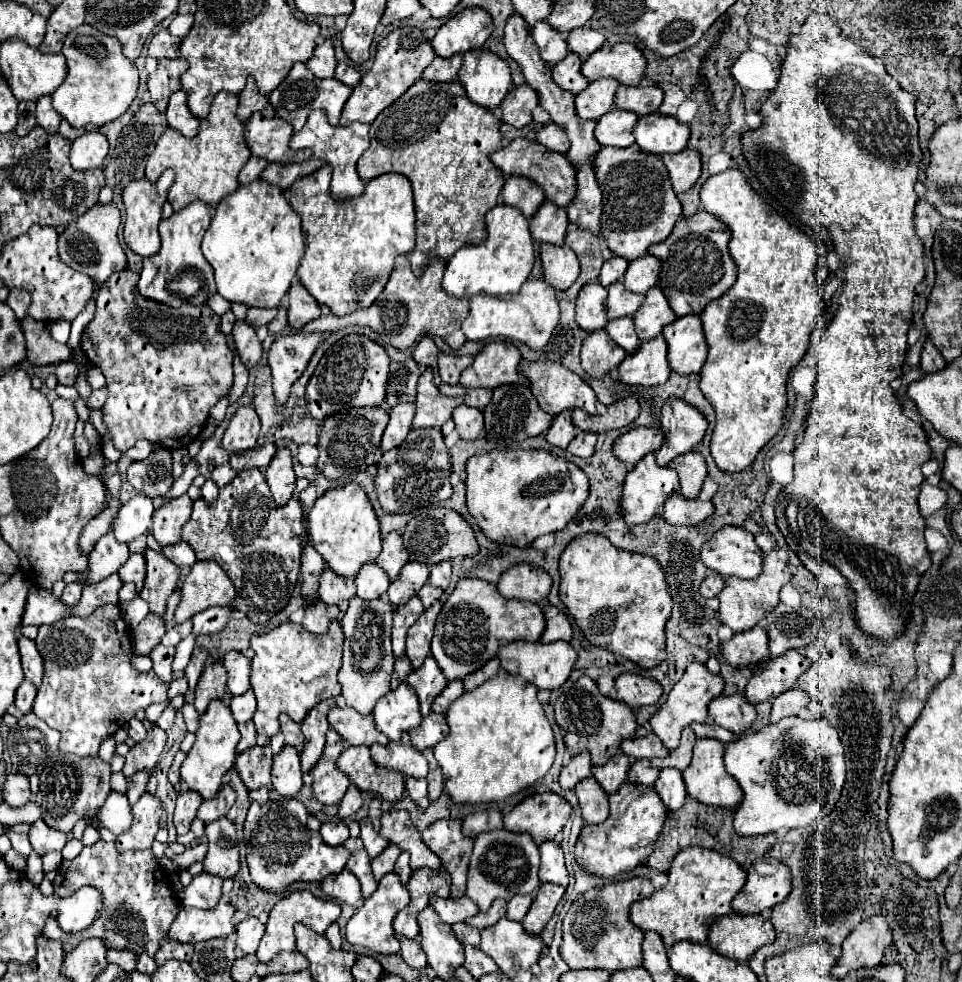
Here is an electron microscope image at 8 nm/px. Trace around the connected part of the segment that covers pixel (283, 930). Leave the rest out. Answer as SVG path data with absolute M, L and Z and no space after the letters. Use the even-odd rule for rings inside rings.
M308 890L292 892L290 896L286 896L280 902L276 902L274 908L270 910L270 918L268 918L268 924L266 924L266 934L260 940L260 946L258 946L258 952L256 952L258 960L260 962L268 962L268 960L272 960L282 950L288 950L288 952L294 950L296 948L294 946L294 924L296 922L302 922L302 924L310 926L314 932L322 934L322 932L326 932L326 928L332 922L336 922L338 916L340 916L340 906L336 902L320 900L312 892L308 892Z

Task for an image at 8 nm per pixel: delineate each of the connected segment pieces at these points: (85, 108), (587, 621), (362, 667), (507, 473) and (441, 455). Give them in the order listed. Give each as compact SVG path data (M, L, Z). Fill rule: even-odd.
M82 24L66 36L62 54L66 56L68 74L62 86L54 90L52 106L60 112L62 118L70 122L70 126L80 128L88 122L102 126L120 118L128 110L136 96L138 70L134 62L122 54L122 46L116 38L106 36L88 24Z
M586 532L576 536L560 554L560 600L584 636L642 668L658 666L664 658L664 626L672 612L672 598L654 558L630 554L610 544L606 536Z
M354 596L350 606L340 620L344 630L344 658L338 672L338 682L342 686L342 698L348 706L356 708L360 714L370 714L376 702L390 692L390 674L394 668L394 654L390 646L390 628L392 628L394 606L386 596L364 602Z
M492 450L476 454L466 464L466 504L482 532L498 544L528 546L538 536L562 530L588 498L588 476L582 468L546 450Z
M414 428L410 430L402 446L384 452L378 472L374 478L376 494L386 512L410 512L420 506L440 504L452 496L450 484L450 454L444 444L444 436L434 428Z

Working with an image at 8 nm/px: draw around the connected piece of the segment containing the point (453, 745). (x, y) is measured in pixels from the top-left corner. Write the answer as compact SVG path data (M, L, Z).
M502 670L448 706L450 734L434 746L434 756L444 774L444 790L454 802L504 800L532 786L550 770L554 732L536 694L536 686Z

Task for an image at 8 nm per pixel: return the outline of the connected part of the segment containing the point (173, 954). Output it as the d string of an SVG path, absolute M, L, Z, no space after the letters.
M166 940L166 942L162 942L162 946L160 946L158 954L154 956L154 960L158 962L158 966L168 962L168 960L172 960L172 958L176 958L176 960L190 960L192 952L194 952L194 946L186 946L184 942L170 942L170 940Z

